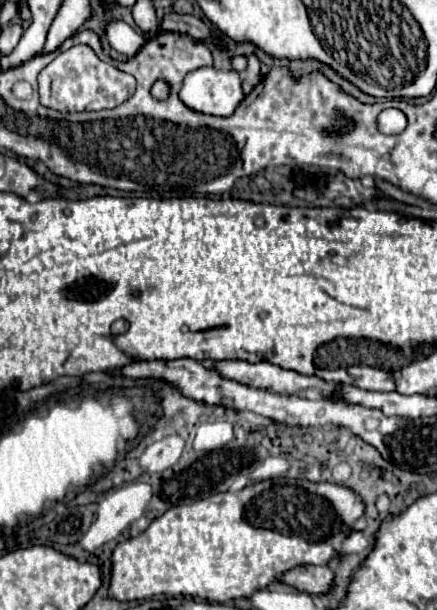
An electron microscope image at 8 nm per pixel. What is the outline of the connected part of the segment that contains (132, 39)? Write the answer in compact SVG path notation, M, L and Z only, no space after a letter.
M109 19L105 23L105 37L115 51L127 57L133 57L139 51L139 47L145 43L143 35L135 33L125 21L119 19Z

